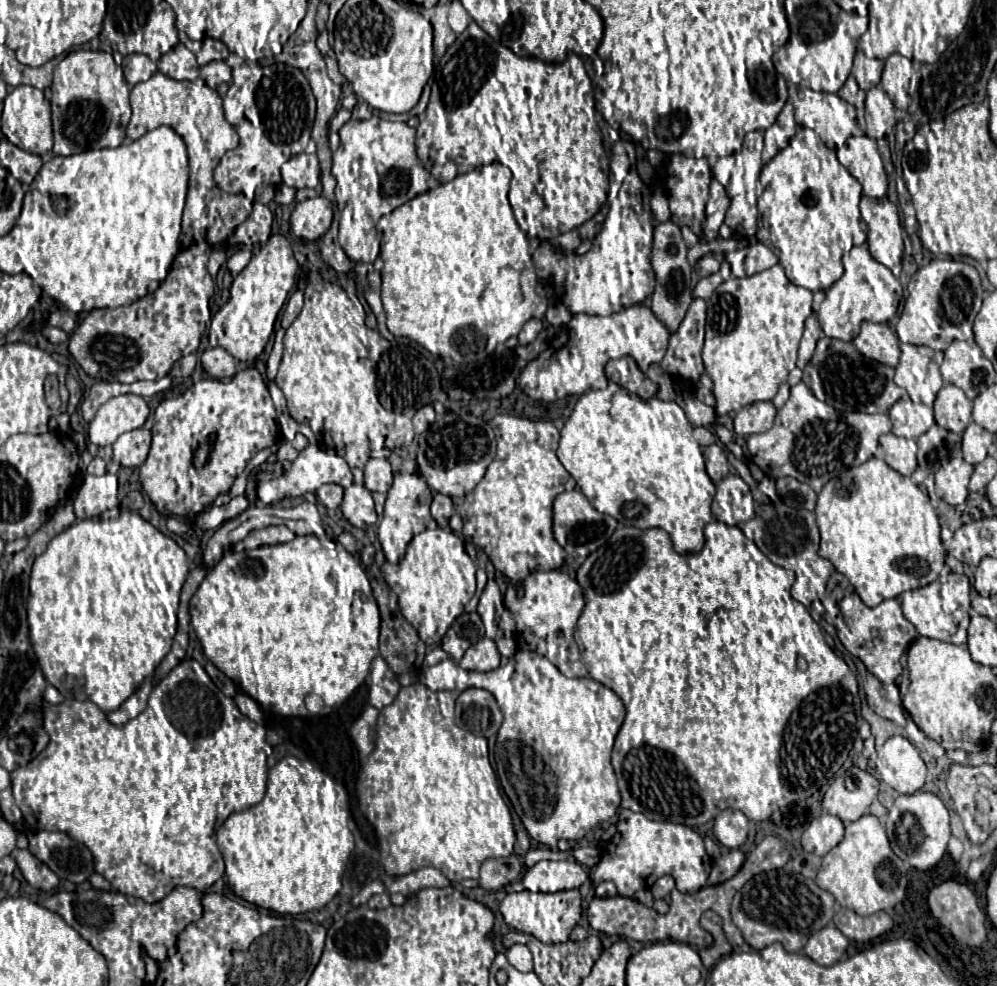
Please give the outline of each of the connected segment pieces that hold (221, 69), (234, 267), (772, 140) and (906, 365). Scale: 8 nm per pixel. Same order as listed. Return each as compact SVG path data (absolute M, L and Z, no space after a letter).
M210 61L200 69L200 77L206 81L208 87L216 89L224 97L232 83L232 69L224 61Z
M240 250L233 254L226 263L227 269L229 272L235 277L244 269L244 267L250 262L251 260L251 252L248 250Z
M772 127L764 132L764 151L762 151L762 161L768 163L778 151L780 151L780 143L776 143L776 135L772 135Z
M900 343L900 361L896 365L894 383L908 391L914 403L932 405L942 387L942 377L930 347Z

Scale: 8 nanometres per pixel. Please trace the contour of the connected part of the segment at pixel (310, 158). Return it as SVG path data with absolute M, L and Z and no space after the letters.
M300 153L282 165L282 183L294 189L316 189L320 183L320 165L316 155Z

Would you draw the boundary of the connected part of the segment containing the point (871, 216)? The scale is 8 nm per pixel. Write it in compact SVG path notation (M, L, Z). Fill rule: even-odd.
M864 195L860 213L868 225L868 247L872 257L892 269L900 263L904 251L898 207L886 197L870 199Z

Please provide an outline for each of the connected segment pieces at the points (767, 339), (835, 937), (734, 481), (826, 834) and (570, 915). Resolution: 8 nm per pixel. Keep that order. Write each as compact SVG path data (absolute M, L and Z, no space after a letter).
M774 265L744 279L728 279L708 299L708 319L706 319L706 343L702 351L702 361L706 375L714 383L716 415L722 417L730 411L740 411L744 405L756 401L772 401L778 387L786 383L788 373L796 367L798 343L804 333L804 321L812 313L812 291L798 287L788 281L784 269Z
M826 925L808 939L804 953L820 965L832 965L846 953L846 947L848 939L834 925Z
M740 475L724 477L718 483L714 501L718 505L718 509L712 509L714 517L726 525L740 525L754 515L754 499L750 487L740 479Z
M824 813L812 819L806 831L802 833L802 847L808 853L826 855L832 847L836 847L836 843L840 843L842 837L844 837L842 821L834 815Z
M578 889L556 891L556 893L508 893L500 903L504 921L520 933L534 935L542 943L566 943L572 927L582 918L582 896Z

